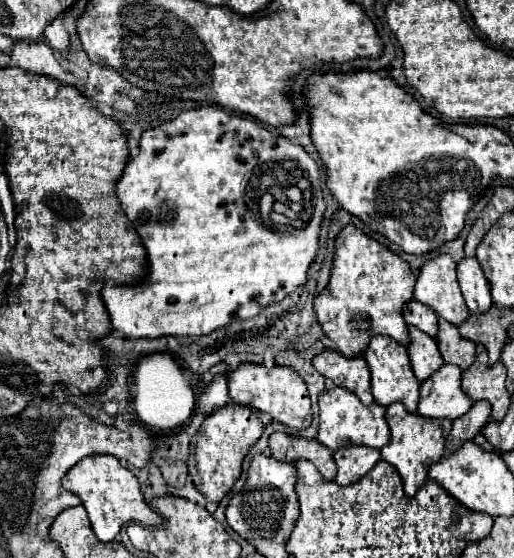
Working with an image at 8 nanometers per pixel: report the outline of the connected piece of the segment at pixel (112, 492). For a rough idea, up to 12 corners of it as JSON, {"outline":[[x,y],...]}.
{"outline":[[114,455],[62,477],[100,541],[124,523],[160,525],[138,479]]}

